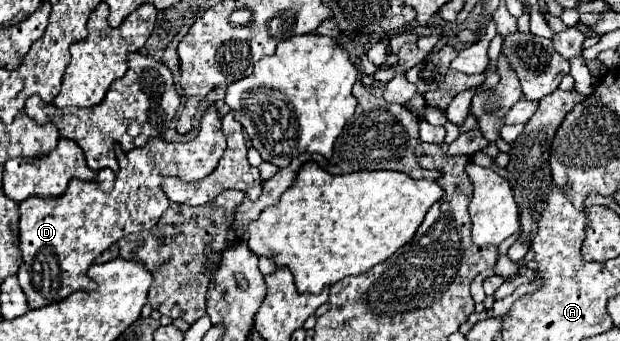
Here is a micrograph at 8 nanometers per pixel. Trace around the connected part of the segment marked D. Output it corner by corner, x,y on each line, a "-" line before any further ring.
210,105
202,119
198,135
188,143
170,143
162,137
152,137
144,147
128,153
120,145
114,147
120,163
118,173
102,169
92,181
72,179
60,197
30,197
20,203
20,249
22,265
18,271
20,287
28,297
30,309
38,309
62,301
74,291
92,291
96,283
86,275
94,259
118,239
140,233
154,223
168,209
168,199
160,181
176,175
184,181
196,181
210,175
226,151
222,135
222,119
216,105

